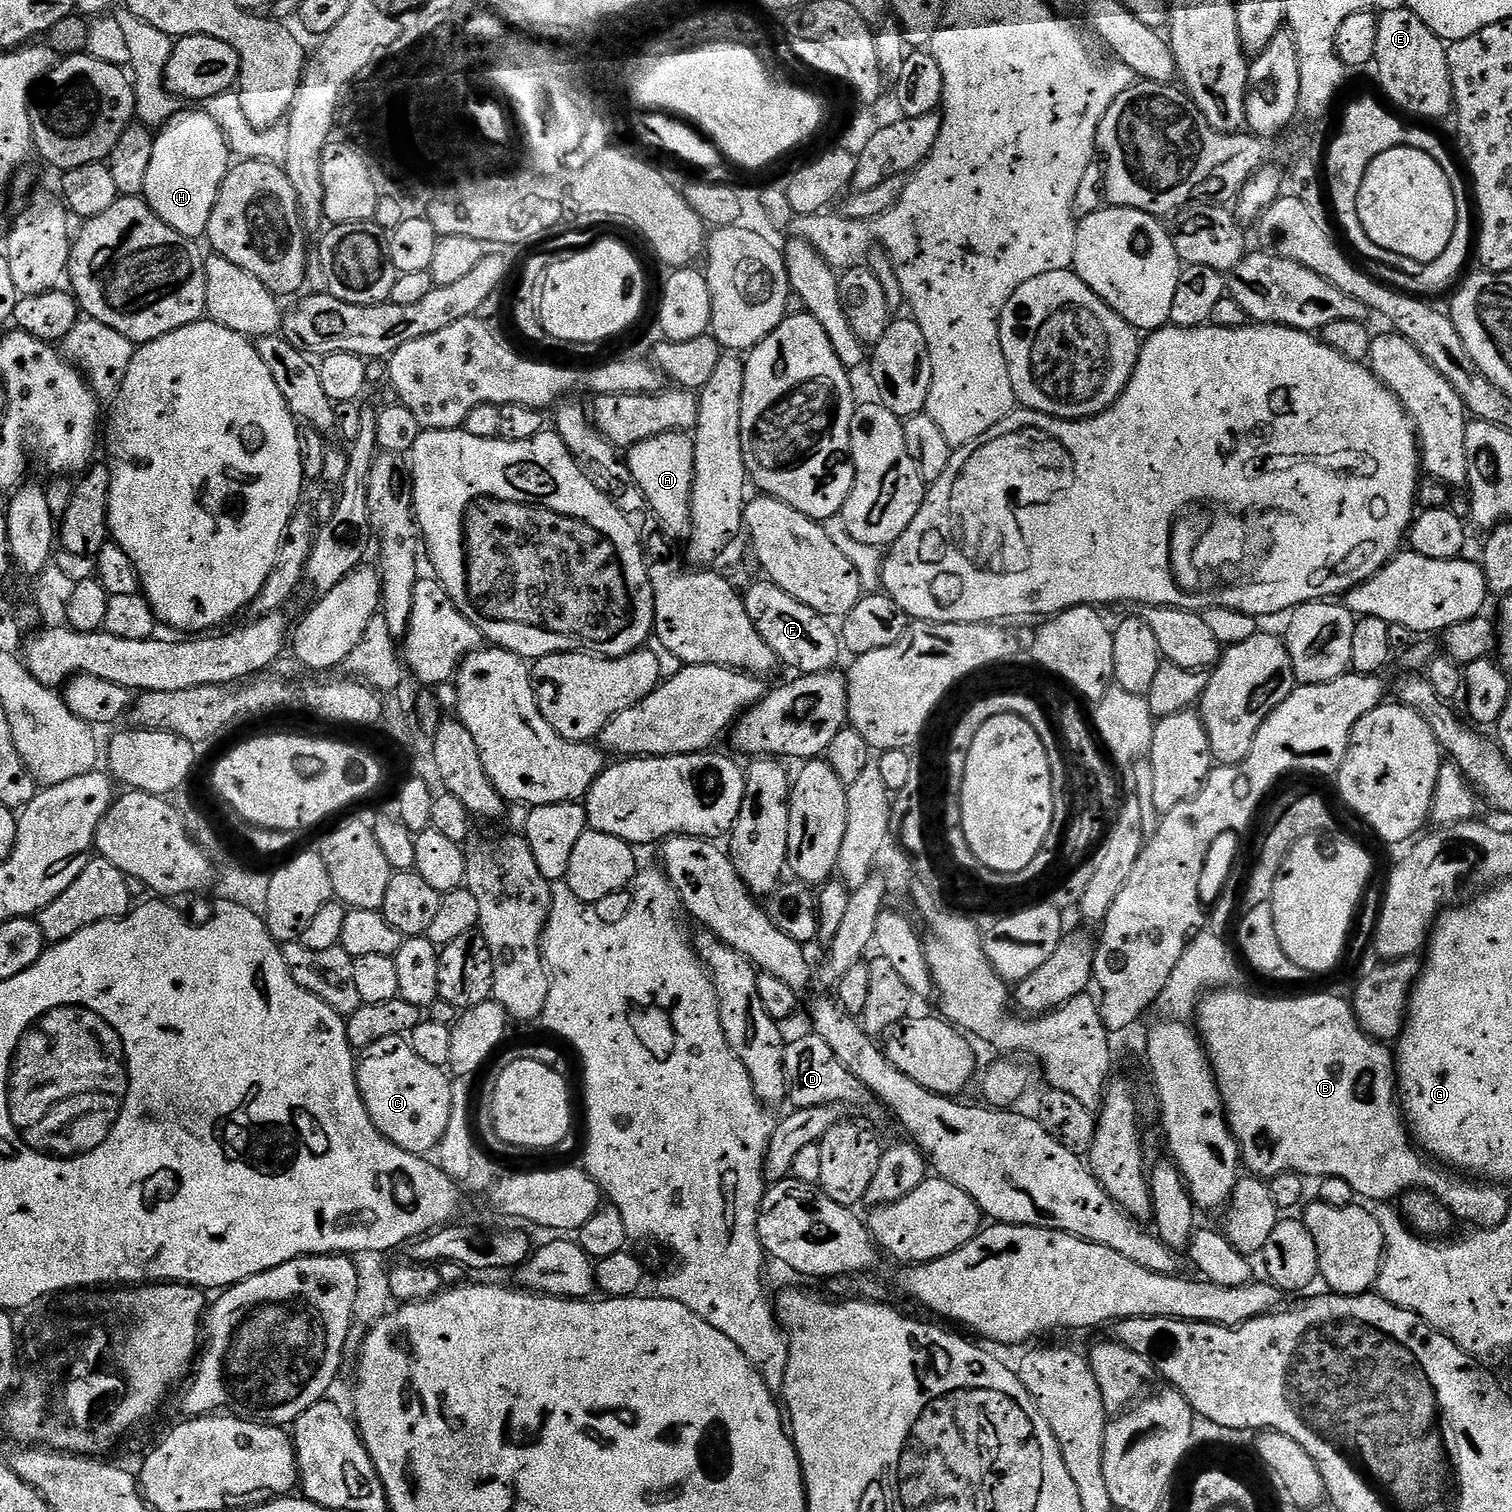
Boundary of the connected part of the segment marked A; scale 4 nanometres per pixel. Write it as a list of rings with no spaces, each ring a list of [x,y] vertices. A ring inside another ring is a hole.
[[[687,431],[667,432],[646,438],[627,449],[626,463],[634,482],[646,494],[646,502],[654,510],[660,523],[660,532],[669,541],[687,541],[692,535],[692,487],[694,486],[695,439]]]

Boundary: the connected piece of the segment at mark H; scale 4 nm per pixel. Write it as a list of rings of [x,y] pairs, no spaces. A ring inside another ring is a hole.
[[[181,110],[169,118],[154,136],[154,154],[150,154],[150,167],[146,174],[143,199],[178,234],[200,238],[207,233],[210,214],[222,182],[234,163],[223,130],[205,110]]]

